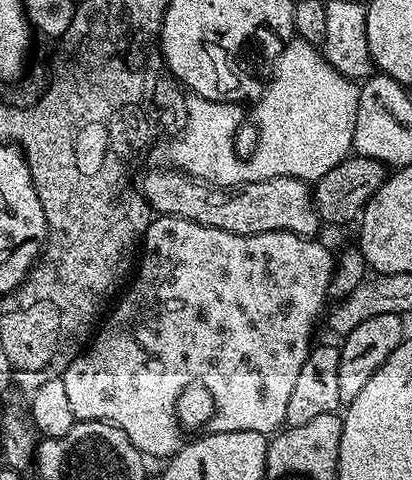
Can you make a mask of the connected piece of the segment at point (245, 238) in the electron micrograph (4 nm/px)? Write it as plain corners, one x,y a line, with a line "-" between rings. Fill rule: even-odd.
164,215
154,216
149,222
144,242
139,250
139,264
136,266
135,276
132,278
133,286
131,286
131,281
128,288
124,290
125,298
123,298
123,293
120,300
112,306
113,314
111,314
111,309
108,316
100,322
99,328
87,348
65,368
63,380
67,387
67,399
71,402
74,418
77,421
105,421
109,425
119,427
119,431
123,431
123,435
127,435
127,439
131,439
131,443
135,443
137,450
146,458
168,459
183,444
183,438
181,438
183,430
181,424
177,422
179,395
183,395
183,389
188,385
202,385
207,387
207,391
211,391
211,395
215,399
215,411
209,420
208,432
255,431
266,435
276,434
285,425
287,402
292,389
295,388
299,370
303,368
303,363
307,363
307,355
311,342
314,340
314,338
312,339
313,328
316,327
320,317
322,320
323,310
326,308
325,301
327,302
329,297
335,253
334,250
329,250
327,246
320,245
319,242
320,240
300,237
294,233
235,235
231,231
223,231
210,225
200,225
191,219

